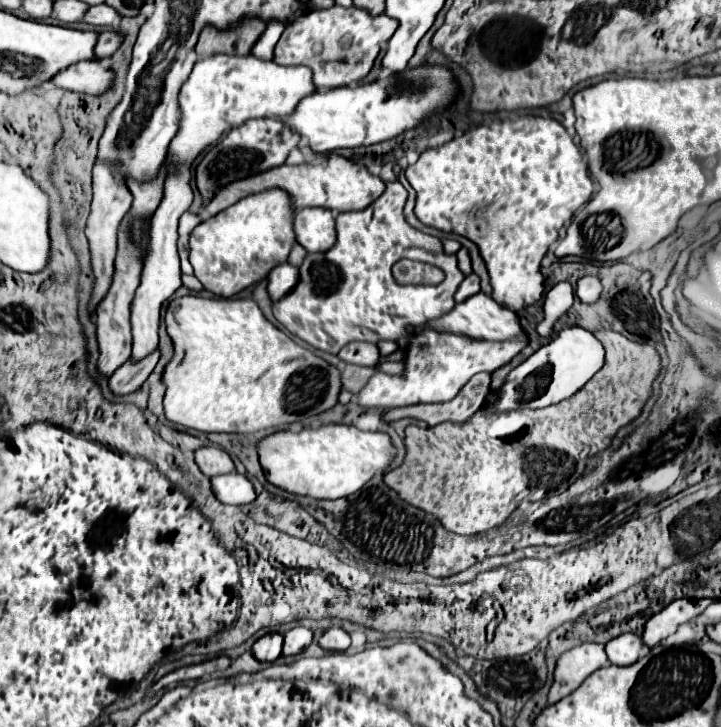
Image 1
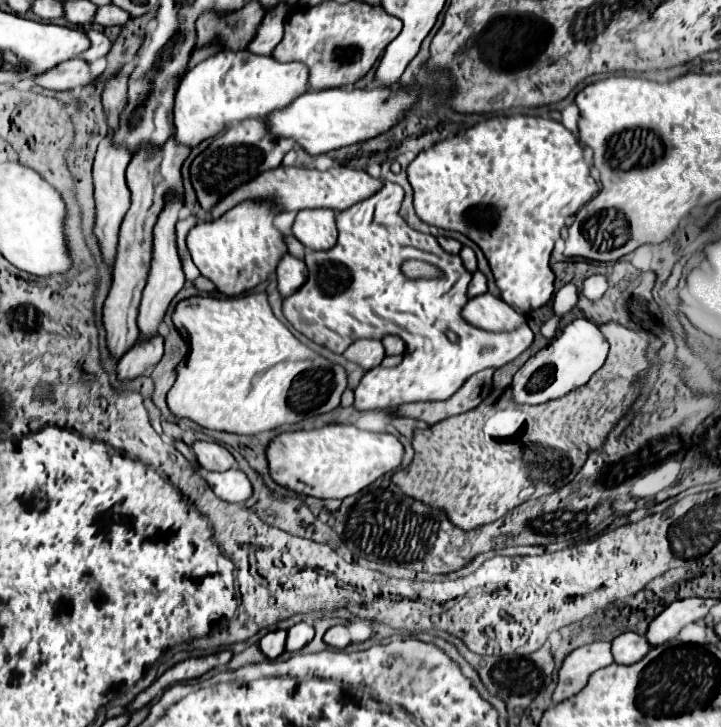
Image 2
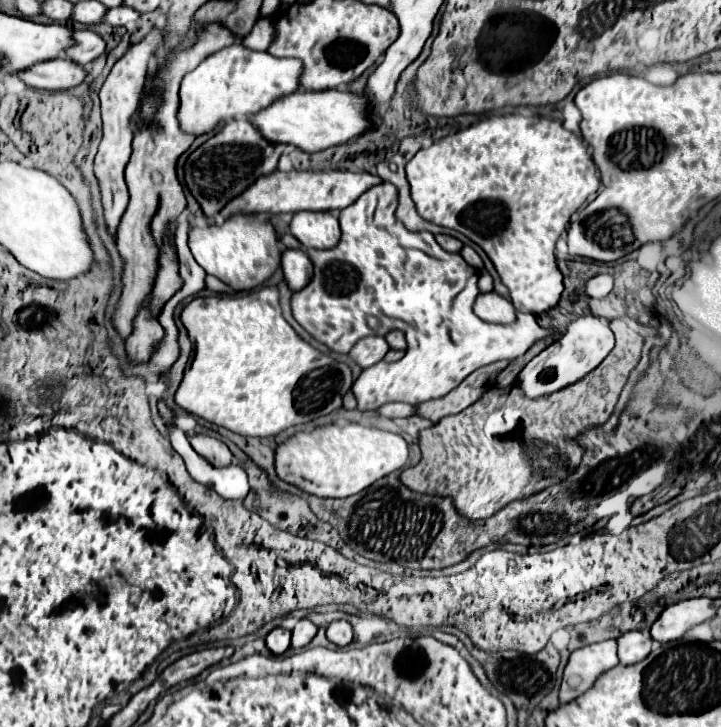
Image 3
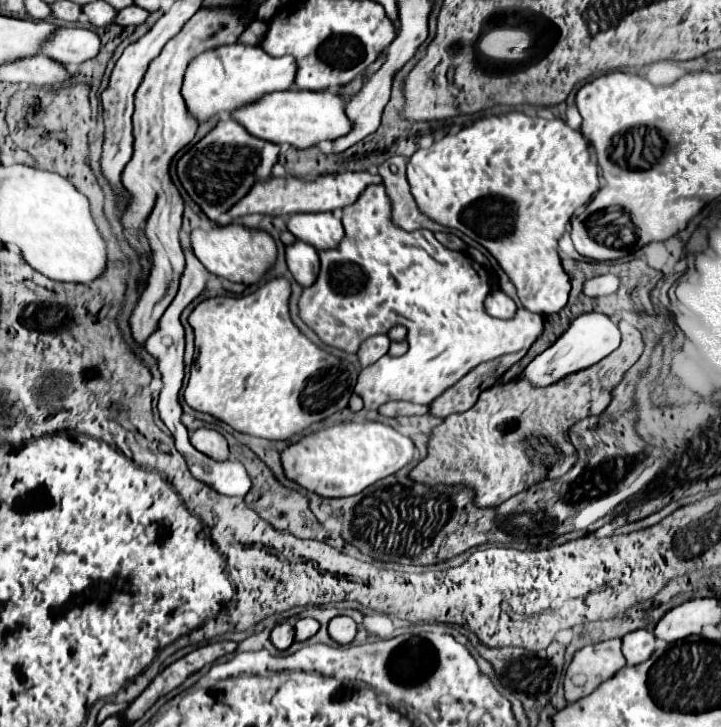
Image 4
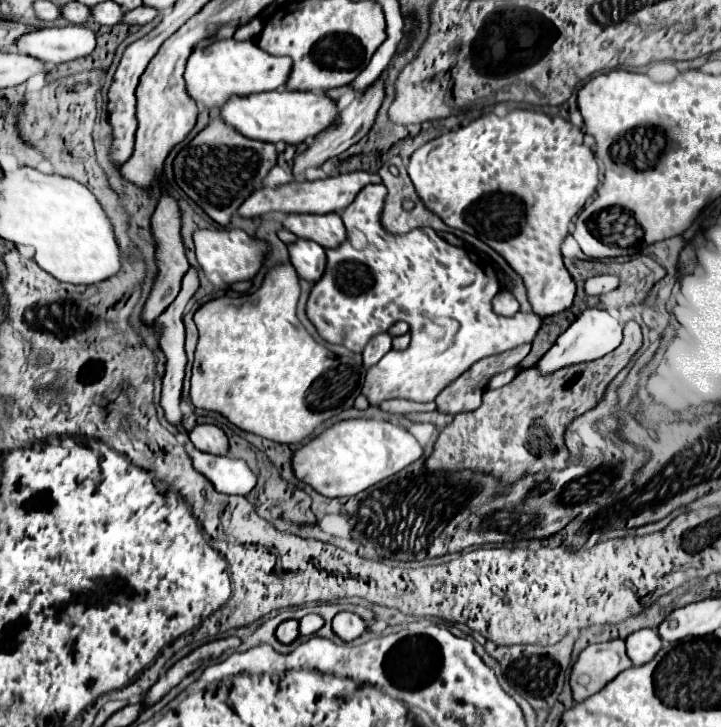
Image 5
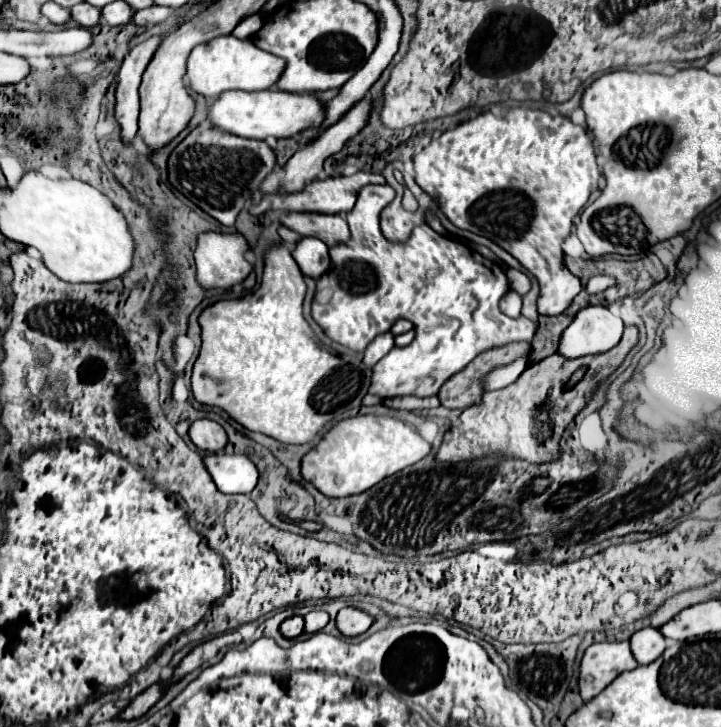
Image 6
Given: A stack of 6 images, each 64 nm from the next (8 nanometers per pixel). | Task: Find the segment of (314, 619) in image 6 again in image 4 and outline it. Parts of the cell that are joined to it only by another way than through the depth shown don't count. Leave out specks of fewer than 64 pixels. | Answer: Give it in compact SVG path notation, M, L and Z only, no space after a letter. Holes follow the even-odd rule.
M300 618L296 628L294 628L294 632L296 632L294 640L296 642L304 642L304 640L312 638L318 632L318 628L320 628L320 624L314 618Z

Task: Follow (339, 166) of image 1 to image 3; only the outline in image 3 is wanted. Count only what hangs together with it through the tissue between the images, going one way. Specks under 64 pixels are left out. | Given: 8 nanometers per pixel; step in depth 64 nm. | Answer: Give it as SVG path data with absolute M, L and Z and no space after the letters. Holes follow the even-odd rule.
M274 170L268 176L256 180L256 184L248 186L246 192L236 196L232 204L226 204L218 212L218 220L226 220L236 212L300 212L300 210L342 210L354 204L368 188L380 184L380 176L372 176L368 172L348 172L348 170L332 170L332 172L304 172L304 170L290 170L280 172Z

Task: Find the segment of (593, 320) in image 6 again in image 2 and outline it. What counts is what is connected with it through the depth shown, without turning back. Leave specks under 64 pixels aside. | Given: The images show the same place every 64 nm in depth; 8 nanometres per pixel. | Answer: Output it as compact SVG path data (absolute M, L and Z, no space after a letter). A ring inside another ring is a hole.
M586 318L570 322L546 348L538 350L512 378L510 390L516 404L544 404L556 400L590 380L594 372L604 364L608 354L608 342L600 328Z

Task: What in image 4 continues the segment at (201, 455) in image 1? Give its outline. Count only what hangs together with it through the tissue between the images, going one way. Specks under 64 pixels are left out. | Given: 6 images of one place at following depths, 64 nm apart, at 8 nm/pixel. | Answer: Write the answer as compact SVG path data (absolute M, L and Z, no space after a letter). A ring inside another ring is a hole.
M208 428L194 430L190 432L190 442L198 452L210 456L212 460L218 460L218 462L228 460L228 444L224 436L218 434L216 430L208 430Z

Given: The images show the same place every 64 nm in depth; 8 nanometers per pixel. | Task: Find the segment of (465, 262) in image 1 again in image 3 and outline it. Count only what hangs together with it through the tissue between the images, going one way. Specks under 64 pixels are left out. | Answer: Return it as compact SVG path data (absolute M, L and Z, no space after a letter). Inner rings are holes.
M464 246L460 254L462 254L462 258L464 258L464 260L466 260L466 262L468 262L472 268L476 268L476 270L482 270L482 268L484 268L484 266L482 266L480 256L478 256L478 254L476 254L476 252L474 252L470 246Z

